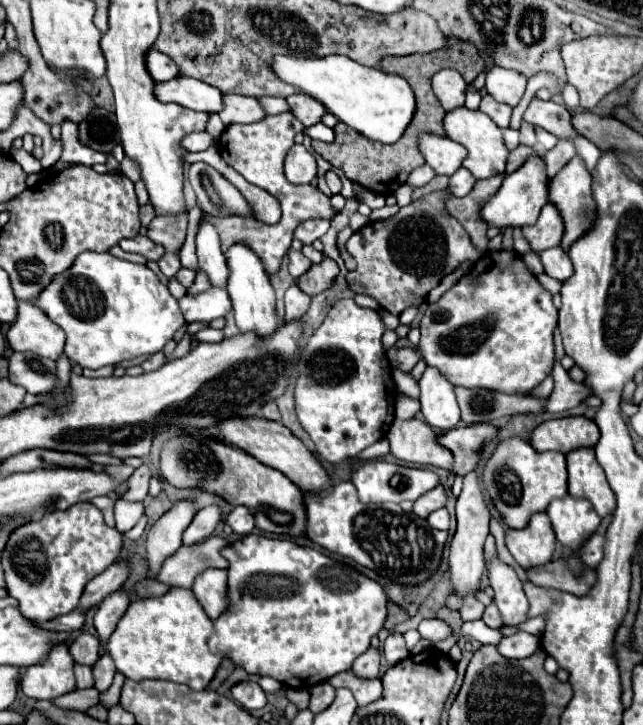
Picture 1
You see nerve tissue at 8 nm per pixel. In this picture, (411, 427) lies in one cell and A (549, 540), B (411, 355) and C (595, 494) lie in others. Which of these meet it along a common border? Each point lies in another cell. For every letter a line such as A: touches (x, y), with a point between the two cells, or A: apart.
A: apart
B: apart
C: apart

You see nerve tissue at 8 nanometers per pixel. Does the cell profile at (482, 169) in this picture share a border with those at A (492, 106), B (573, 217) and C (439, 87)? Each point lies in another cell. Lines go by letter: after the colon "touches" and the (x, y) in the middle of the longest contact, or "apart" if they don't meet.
A: touches (491, 119)
B: apart
C: touches (454, 108)

